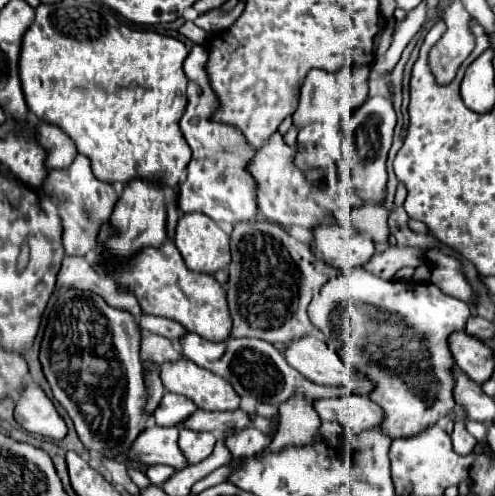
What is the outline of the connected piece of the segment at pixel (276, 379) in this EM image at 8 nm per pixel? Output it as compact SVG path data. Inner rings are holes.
M187 333L181 337L183 345L183 357L189 357L193 363L197 363L203 369L213 371L215 375L223 377L225 381L235 383L235 391L239 397L253 397L255 401L269 403L269 405L281 405L289 401L293 395L301 395L309 403L325 397L341 397L347 391L343 387L325 387L311 383L309 379L301 377L275 349L273 343L253 339L253 337L229 337L227 341L205 341L203 337L197 337L195 333Z

